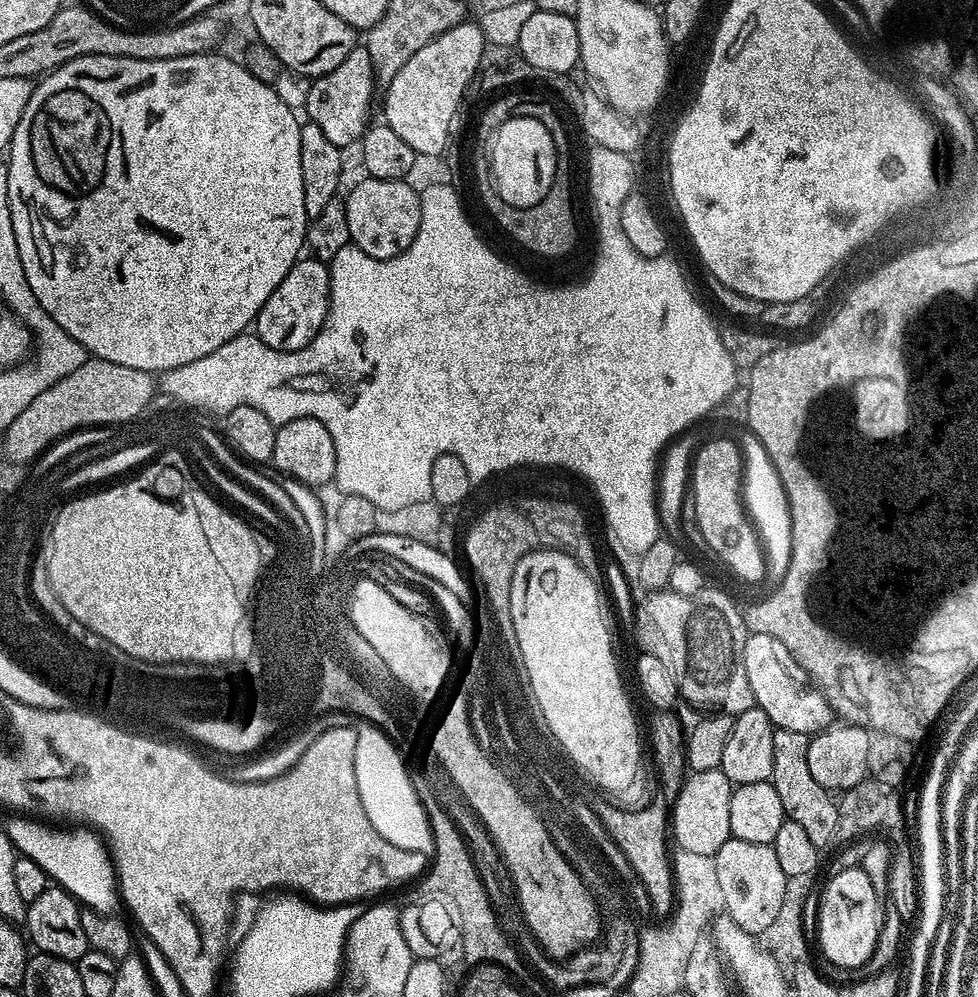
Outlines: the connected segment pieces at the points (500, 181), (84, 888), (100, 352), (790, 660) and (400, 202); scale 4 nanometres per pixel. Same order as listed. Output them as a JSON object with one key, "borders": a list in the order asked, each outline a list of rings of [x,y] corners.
{"borders":[[[[511,116],[491,134],[491,180],[510,206],[532,207],[546,198],[554,182],[556,148],[546,126],[530,117]]],[[[13,816],[4,831],[17,853],[42,867],[49,879],[85,907],[104,916],[116,916],[122,908],[115,865],[103,839],[88,828],[58,830],[34,818]]],[[[203,54],[203,55],[197,55],[197,56],[184,56],[184,57],[174,57],[174,58],[172,58],[172,59],[169,59],[169,60],[136,60],[136,59],[135,59],[135,58],[134,58],[134,57],[128,57],[128,56],[79,56],[79,57],[78,57],[78,59],[76,59],[76,60],[71,60],[71,61],[70,61],[70,62],[66,62],[66,63],[65,63],[65,64],[63,64],[63,66],[61,66],[61,68],[54,68],[54,69],[52,69],[52,71],[51,71],[51,72],[49,72],[49,73],[47,73],[47,75],[45,75],[45,76],[44,76],[44,77],[43,77],[43,79],[41,79],[41,80],[40,80],[40,81],[39,81],[39,83],[37,83],[37,84],[36,84],[36,85],[35,85],[35,87],[33,87],[33,90],[32,90],[32,97],[31,97],[31,98],[30,98],[30,102],[29,102],[29,103],[28,103],[28,105],[27,105],[27,106],[26,106],[26,110],[25,110],[25,111],[24,111],[24,113],[23,113],[23,114],[22,114],[22,118],[21,118],[21,119],[20,119],[20,121],[19,121],[19,122],[18,122],[18,126],[17,126],[17,127],[16,127],[16,129],[15,129],[15,130],[14,130],[14,134],[13,134],[13,135],[12,135],[12,142],[11,142],[11,145],[10,145],[10,147],[9,147],[9,148],[8,148],[8,149],[7,149],[7,152],[6,152],[6,155],[8,155],[8,165],[6,165],[6,171],[7,171],[7,173],[8,173],[8,201],[9,201],[9,202],[10,202],[10,214],[11,214],[11,215],[12,215],[12,221],[13,221],[13,222],[14,222],[14,238],[18,238],[18,254],[19,254],[19,255],[20,255],[20,257],[21,257],[21,258],[22,258],[22,270],[26,270],[26,282],[30,282],[30,290],[34,290],[34,298],[38,298],[38,302],[42,302],[42,306],[43,306],[43,307],[44,307],[44,309],[45,309],[45,310],[46,310],[46,314],[50,314],[50,318],[54,318],[54,322],[58,322],[58,326],[62,326],[62,330],[66,330],[66,334],[70,334],[70,338],[74,338],[74,339],[75,339],[75,340],[77,340],[77,341],[78,341],[78,342],[79,342],[79,344],[80,344],[80,345],[82,345],[82,347],[83,347],[83,348],[84,348],[84,349],[85,349],[85,350],[86,350],[86,351],[88,351],[88,352],[89,352],[89,353],[90,353],[90,354],[91,354],[91,355],[92,355],[92,356],[93,356],[93,357],[95,357],[95,359],[97,359],[97,360],[105,360],[105,361],[106,361],[106,362],[118,362],[118,366],[130,366],[130,367],[131,367],[131,368],[133,368],[133,369],[134,369],[134,370],[142,370],[142,371],[143,371],[143,372],[150,372],[150,373],[153,373],[153,374],[163,374],[163,373],[166,373],[166,372],[169,372],[169,371],[170,371],[170,370],[174,370],[174,369],[175,369],[175,368],[177,368],[177,367],[178,367],[178,366],[186,366],[186,362],[198,362],[198,358],[206,358],[206,354],[214,354],[214,350],[218,350],[218,346],[222,346],[222,345],[223,345],[223,344],[225,344],[225,343],[226,343],[226,342],[230,342],[230,341],[231,341],[231,340],[232,340],[232,339],[234,339],[234,338],[235,338],[235,337],[236,337],[236,336],[238,336],[238,335],[241,335],[241,333],[243,333],[243,332],[244,332],[244,331],[245,331],[245,329],[247,329],[247,328],[244,328],[244,327],[246,327],[246,326],[247,326],[247,324],[248,324],[248,327],[249,327],[249,325],[251,325],[251,324],[252,324],[252,323],[253,323],[253,321],[255,321],[255,319],[256,319],[256,315],[258,315],[258,314],[259,314],[259,313],[260,313],[260,311],[261,311],[261,310],[262,310],[262,306],[263,306],[263,305],[264,305],[264,303],[265,303],[265,302],[266,302],[266,298],[270,298],[270,294],[274,294],[274,290],[275,290],[275,289],[276,289],[276,287],[277,287],[277,286],[278,286],[278,282],[282,282],[282,278],[286,278],[286,274],[287,274],[287,273],[288,273],[288,271],[290,271],[290,270],[291,270],[291,268],[292,268],[292,267],[294,267],[294,265],[295,265],[295,264],[296,264],[296,261],[297,261],[297,260],[299,260],[299,259],[301,259],[301,256],[302,256],[302,253],[303,253],[303,252],[304,252],[304,251],[305,251],[305,248],[306,248],[306,237],[307,237],[307,234],[308,234],[308,226],[309,226],[309,223],[310,223],[310,217],[309,217],[309,215],[308,215],[308,211],[307,211],[307,210],[306,210],[306,202],[305,202],[305,201],[304,201],[304,195],[303,195],[303,194],[302,194],[302,142],[301,142],[301,141],[300,141],[300,125],[301,125],[301,121],[300,121],[300,120],[299,120],[299,119],[297,119],[297,120],[296,120],[296,116],[295,116],[295,114],[294,114],[294,113],[292,113],[292,108],[291,108],[291,106],[290,106],[290,105],[288,105],[288,104],[287,104],[287,102],[286,102],[286,101],[284,101],[284,100],[283,100],[283,98],[282,98],[282,97],[280,97],[280,96],[279,96],[279,94],[278,94],[278,93],[276,93],[276,91],[277,91],[277,89],[276,89],[276,88],[275,88],[275,87],[273,87],[273,85],[271,85],[271,84],[267,84],[267,83],[266,83],[266,82],[258,82],[258,78],[254,78],[254,74],[250,74],[250,70],[246,70],[246,69],[245,69],[245,68],[244,68],[244,65],[243,65],[243,63],[240,63],[240,62],[238,62],[238,61],[231,61],[231,60],[230,60],[230,58],[226,58],[226,57],[224,57],[224,56],[221,56],[221,55],[219,55],[219,54]]],[[[757,632],[749,634],[744,647],[744,661],[746,678],[750,682],[750,690],[754,690],[756,707],[762,709],[776,728],[798,730],[798,734],[811,737],[833,723],[834,713],[828,706],[828,699],[804,673],[802,666],[796,664],[794,654],[790,654],[790,650],[786,650],[778,638]]],[[[367,179],[346,196],[346,222],[350,226],[351,243],[357,244],[370,258],[389,260],[402,254],[414,242],[420,225],[420,193],[403,180]]]]}

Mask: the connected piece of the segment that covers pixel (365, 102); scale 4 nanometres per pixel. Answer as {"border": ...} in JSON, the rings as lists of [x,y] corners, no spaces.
{"border":[[[357,46],[342,58],[339,66],[334,66],[326,74],[315,77],[308,88],[308,97],[304,100],[304,108],[308,111],[307,119],[334,142],[340,149],[348,143],[359,141],[369,127],[368,115],[372,112],[372,95],[378,91],[374,83],[374,73],[370,54],[362,46]]]}

